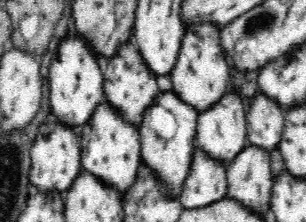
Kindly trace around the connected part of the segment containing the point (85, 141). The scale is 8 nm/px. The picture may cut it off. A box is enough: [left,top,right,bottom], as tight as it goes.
[79,103,141,206]

